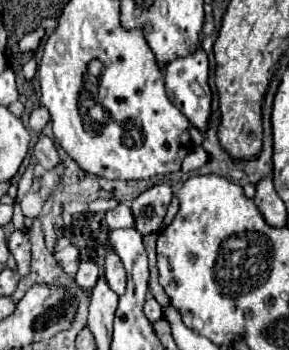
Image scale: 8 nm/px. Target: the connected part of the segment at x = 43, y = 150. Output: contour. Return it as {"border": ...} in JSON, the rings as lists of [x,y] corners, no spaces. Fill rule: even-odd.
{"border":[[[39,135],[39,141],[37,141],[35,149],[33,149],[33,157],[43,169],[53,169],[59,163],[57,149],[55,149],[53,141],[49,137],[45,137],[45,135]]]}

